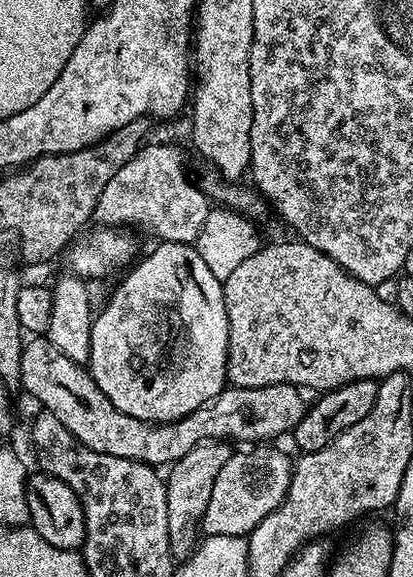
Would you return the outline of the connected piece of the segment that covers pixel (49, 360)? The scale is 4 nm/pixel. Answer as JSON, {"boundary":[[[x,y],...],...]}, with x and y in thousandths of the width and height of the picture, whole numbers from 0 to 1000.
{"boundary":[[[77,586],[65,591],[53,607],[53,641],[48,643],[48,664],[56,678],[68,678],[82,692],[97,698],[94,705],[109,714],[126,714],[189,766],[218,773],[237,787],[266,787],[286,794],[315,794],[346,804],[370,808],[412,808],[441,787],[460,787],[470,773],[479,773],[501,763],[538,763],[574,766],[571,763],[615,763],[605,766],[659,766],[666,756],[705,750],[707,744],[731,731],[741,712],[738,681],[714,666],[666,666],[663,669],[634,669],[632,672],[564,672],[545,669],[508,697],[479,704],[460,718],[450,718],[438,728],[414,728],[409,735],[361,735],[354,728],[315,724],[315,718],[295,718],[247,676],[228,662],[220,643],[206,633],[169,627],[140,600],[131,600],[114,586]]]}

